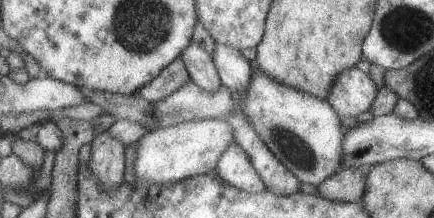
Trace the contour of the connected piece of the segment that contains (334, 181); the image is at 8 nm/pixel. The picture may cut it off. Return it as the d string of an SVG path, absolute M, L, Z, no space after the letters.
M339 167L315 188L315 195L330 201L359 201L365 188L365 169Z

